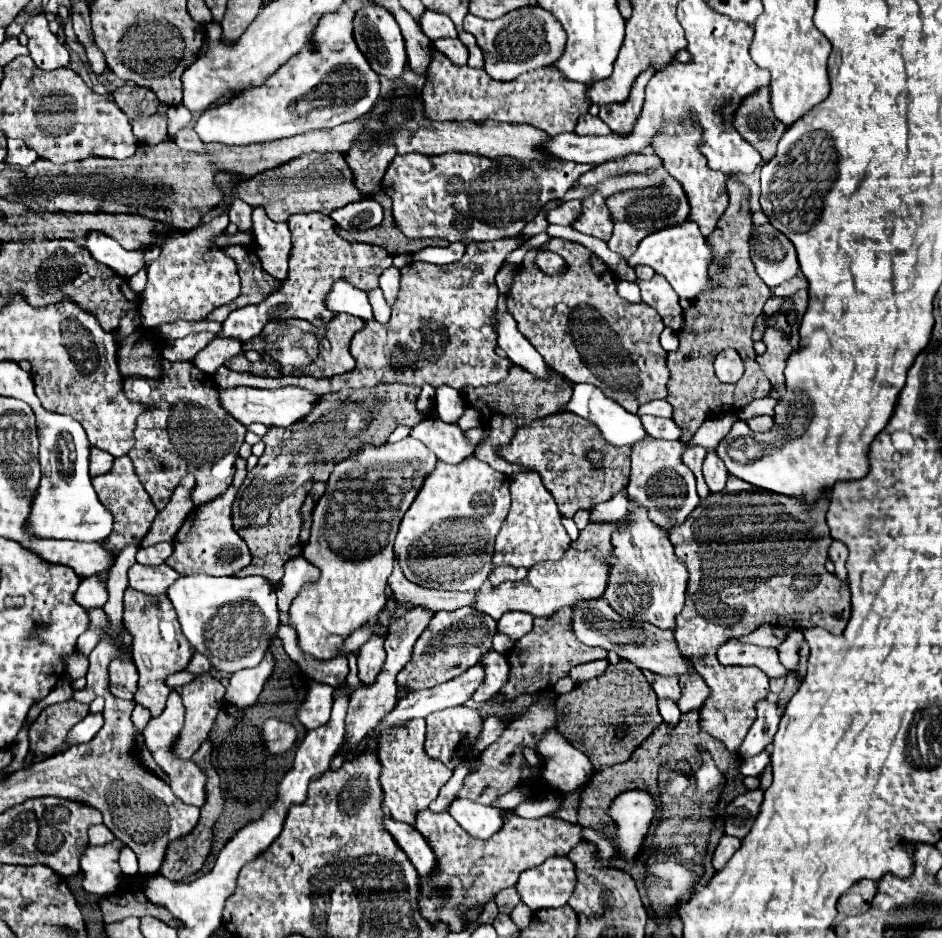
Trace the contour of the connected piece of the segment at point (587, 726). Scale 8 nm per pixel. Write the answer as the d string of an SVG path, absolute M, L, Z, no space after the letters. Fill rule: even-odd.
M609 666L603 676L579 684L565 694L565 698L569 698L573 706L569 706L567 720L563 726L559 726L559 732L591 758L595 770L625 762L633 750L663 722L653 686L635 666L633 670L613 670Z

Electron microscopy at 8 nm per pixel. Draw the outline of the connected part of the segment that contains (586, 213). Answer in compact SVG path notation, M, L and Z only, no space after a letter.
M595 192L593 196L583 200L581 216L573 224L573 228L583 232L583 234L591 234L595 238L601 238L605 242L609 240L613 224L611 224L607 206L605 206L605 198L599 192Z

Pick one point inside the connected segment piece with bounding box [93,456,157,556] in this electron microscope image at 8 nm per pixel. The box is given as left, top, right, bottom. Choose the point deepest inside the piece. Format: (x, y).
(120, 491)

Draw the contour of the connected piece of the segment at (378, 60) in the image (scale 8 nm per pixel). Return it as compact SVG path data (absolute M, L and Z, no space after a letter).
M367 2L361 10L357 10L357 14L353 18L353 38L377 74L381 74L385 78L399 78L401 76L403 66L407 62L403 36L401 36L399 24L383 6L379 6L375 2Z

